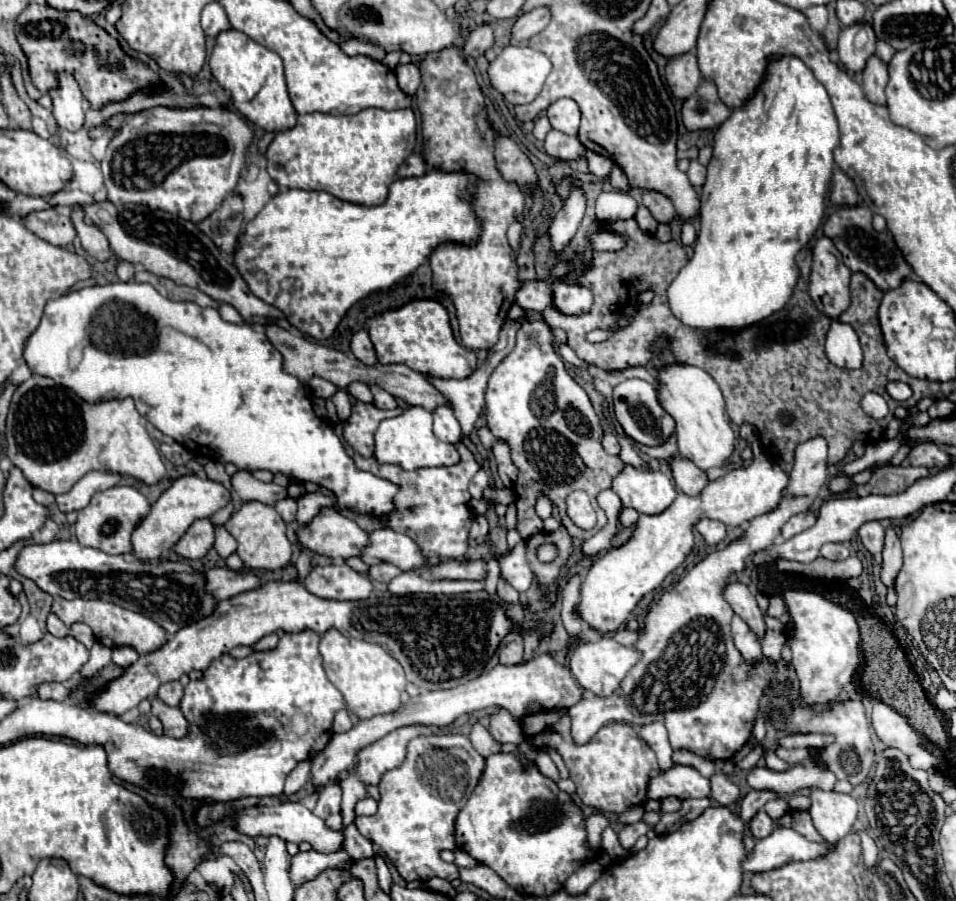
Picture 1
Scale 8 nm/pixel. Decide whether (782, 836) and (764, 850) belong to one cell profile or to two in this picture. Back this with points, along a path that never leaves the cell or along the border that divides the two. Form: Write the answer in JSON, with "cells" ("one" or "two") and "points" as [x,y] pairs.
{"cells":"one","points":[[773,845]]}

